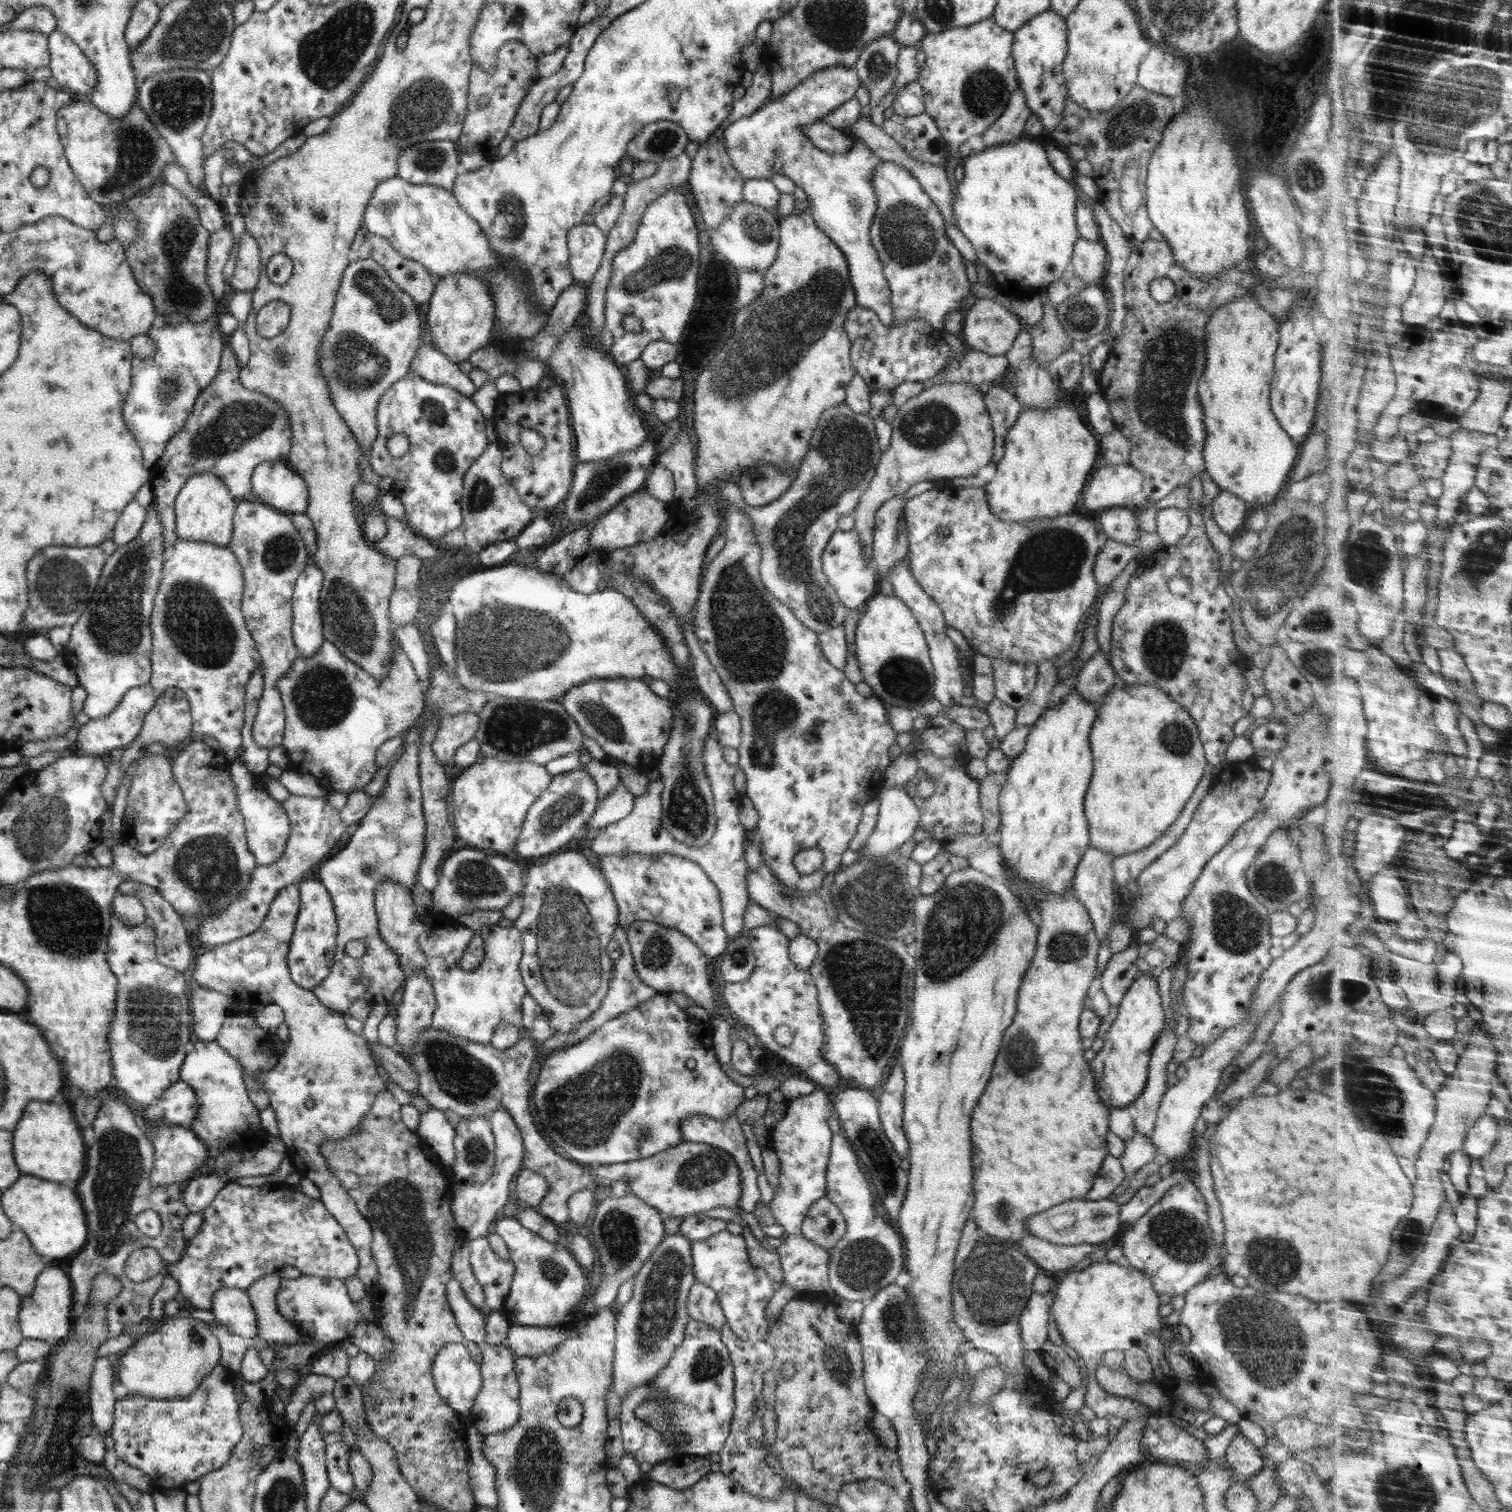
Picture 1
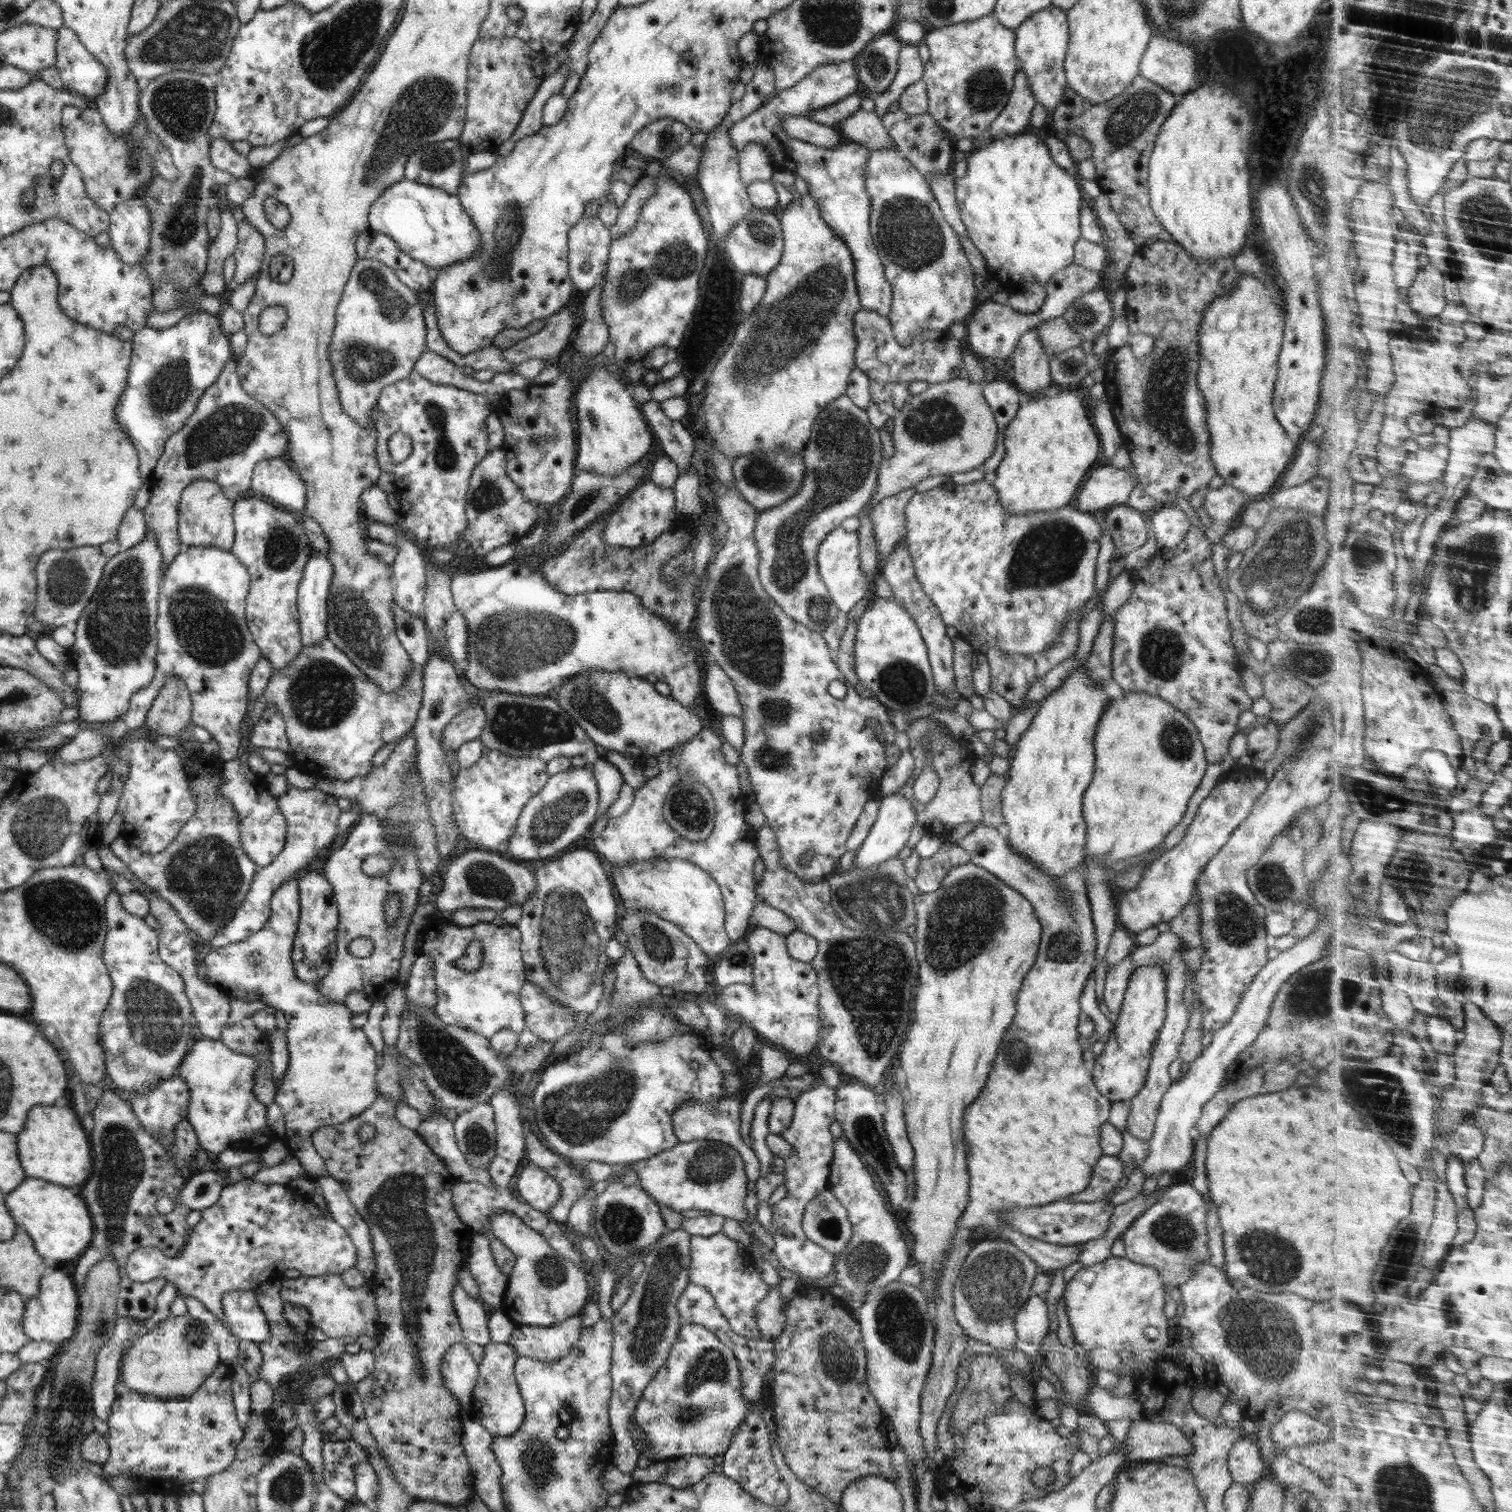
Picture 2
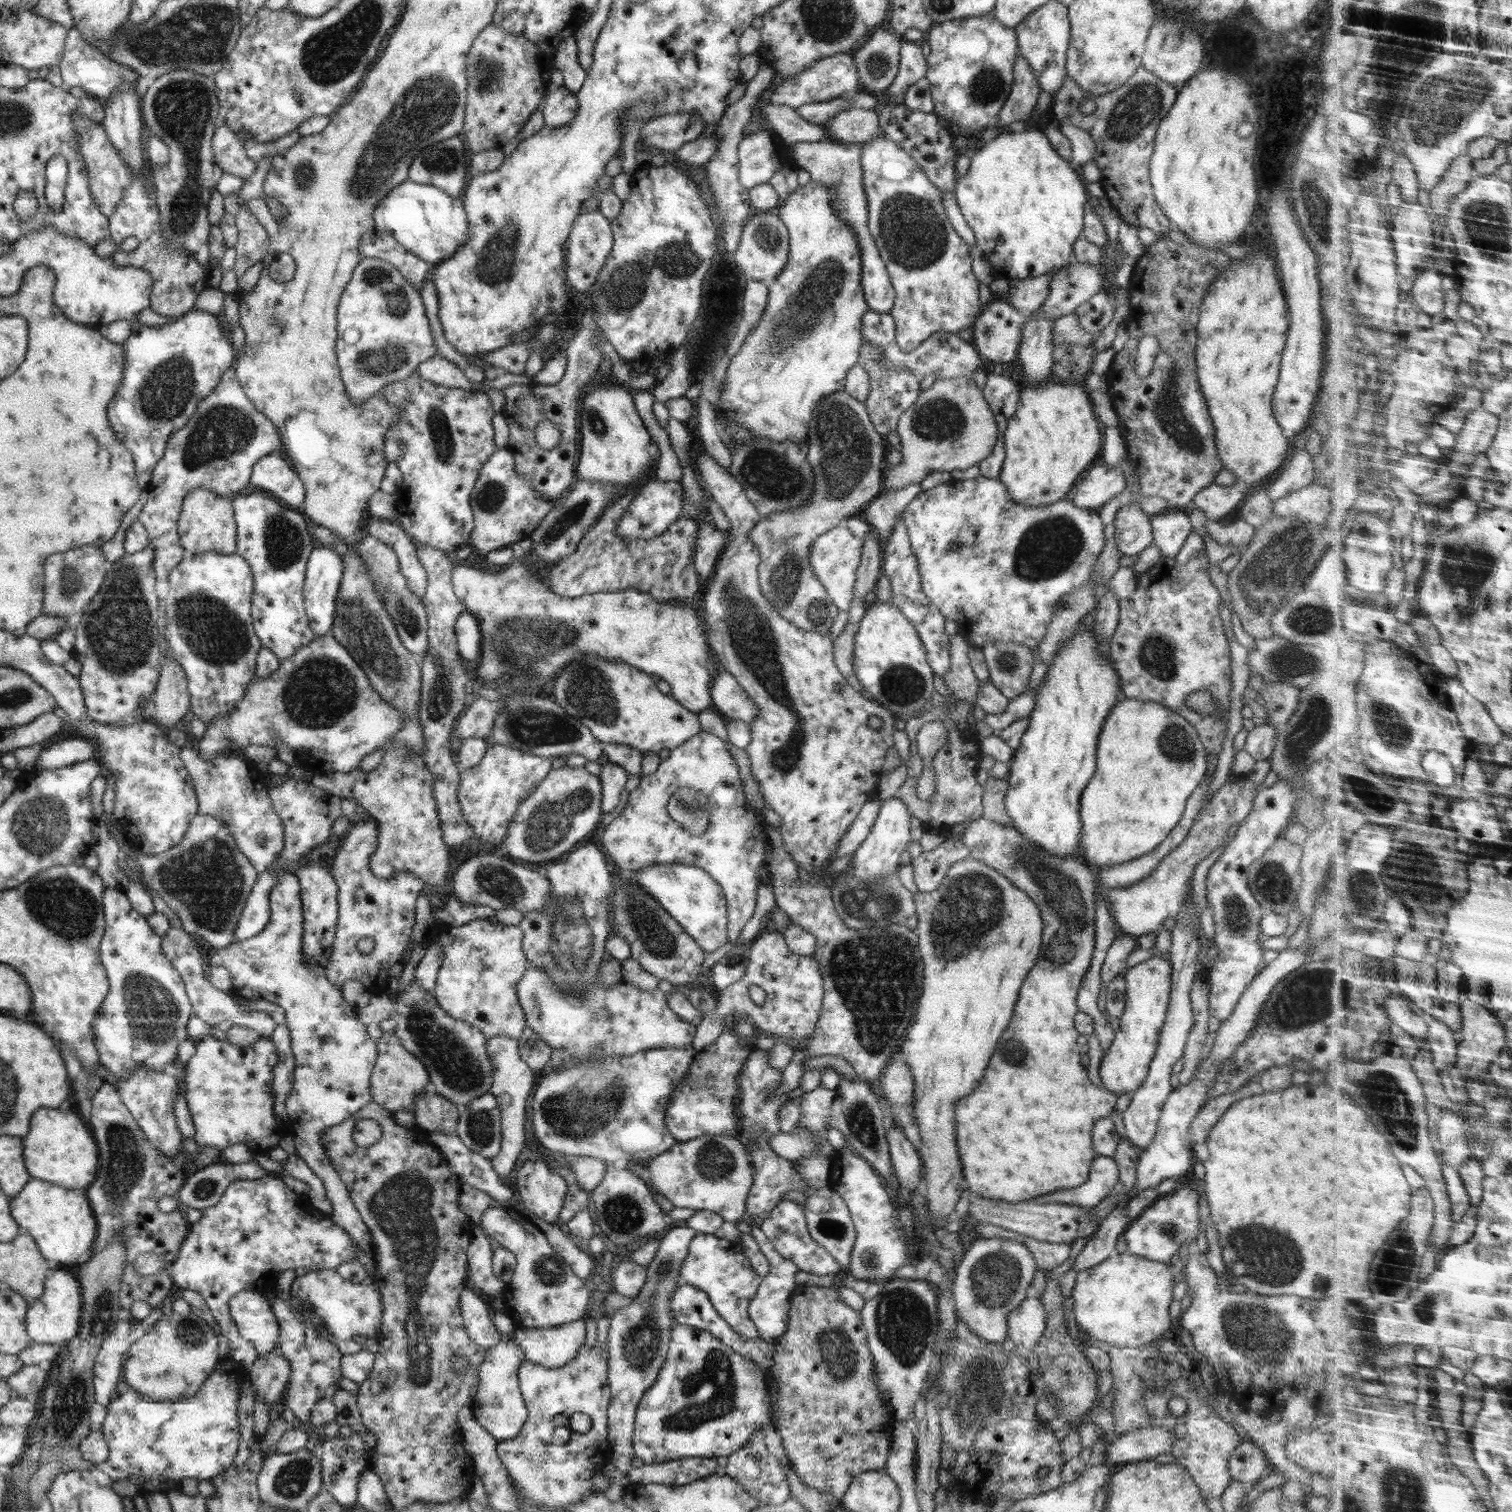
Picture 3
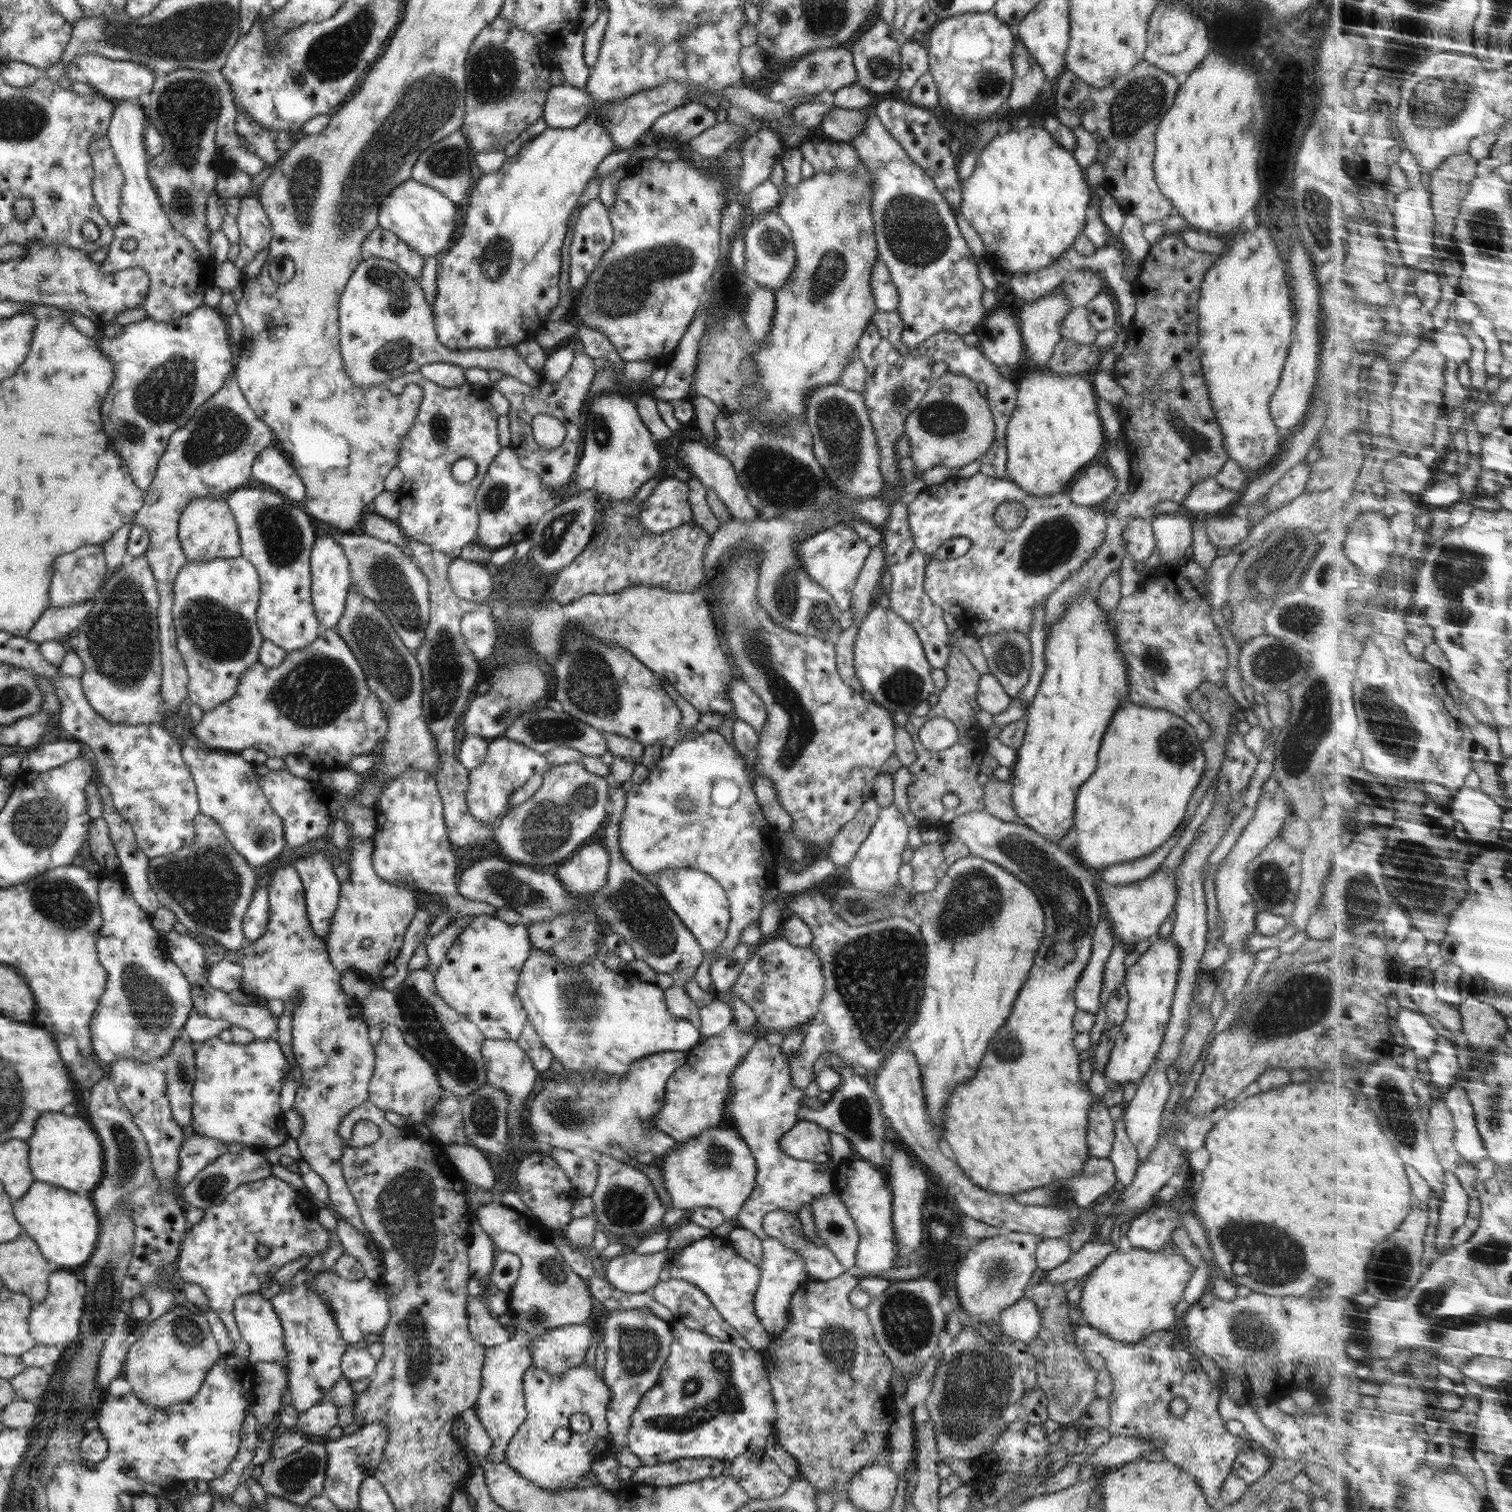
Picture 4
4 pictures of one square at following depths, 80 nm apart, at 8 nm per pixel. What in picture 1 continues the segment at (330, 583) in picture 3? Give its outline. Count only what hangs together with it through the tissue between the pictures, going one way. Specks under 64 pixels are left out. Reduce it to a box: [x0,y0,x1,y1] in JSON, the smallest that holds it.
[292,560,325,656]

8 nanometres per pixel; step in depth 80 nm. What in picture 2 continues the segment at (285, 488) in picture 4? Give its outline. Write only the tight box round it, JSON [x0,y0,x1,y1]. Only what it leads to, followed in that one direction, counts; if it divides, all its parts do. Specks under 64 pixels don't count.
[251,457,307,513]

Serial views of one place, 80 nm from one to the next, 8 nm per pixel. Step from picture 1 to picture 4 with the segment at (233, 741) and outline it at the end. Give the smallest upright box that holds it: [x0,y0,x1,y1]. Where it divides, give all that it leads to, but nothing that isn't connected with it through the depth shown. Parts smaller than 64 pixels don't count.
[19,558,263,773]

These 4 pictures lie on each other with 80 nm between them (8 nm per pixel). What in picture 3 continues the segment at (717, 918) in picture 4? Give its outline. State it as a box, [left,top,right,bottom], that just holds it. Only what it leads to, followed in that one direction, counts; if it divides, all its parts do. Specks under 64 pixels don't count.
[630,865,727,954]

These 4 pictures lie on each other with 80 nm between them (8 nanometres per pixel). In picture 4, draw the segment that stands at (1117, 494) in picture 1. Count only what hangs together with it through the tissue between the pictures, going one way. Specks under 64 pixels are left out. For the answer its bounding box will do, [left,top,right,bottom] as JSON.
[1066,463,1117,507]

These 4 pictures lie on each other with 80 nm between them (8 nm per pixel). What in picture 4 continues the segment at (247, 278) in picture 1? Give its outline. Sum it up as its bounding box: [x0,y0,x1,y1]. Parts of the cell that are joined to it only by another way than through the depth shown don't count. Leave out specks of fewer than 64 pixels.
[235,194,273,270]

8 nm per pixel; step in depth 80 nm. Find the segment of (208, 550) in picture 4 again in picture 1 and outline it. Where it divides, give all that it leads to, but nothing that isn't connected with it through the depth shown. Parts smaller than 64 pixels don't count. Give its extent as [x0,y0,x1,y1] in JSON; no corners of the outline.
[175,474,237,546]

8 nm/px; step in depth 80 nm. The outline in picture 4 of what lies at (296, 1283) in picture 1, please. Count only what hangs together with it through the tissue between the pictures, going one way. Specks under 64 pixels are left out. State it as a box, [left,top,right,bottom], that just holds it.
[312,1268,390,1343]

